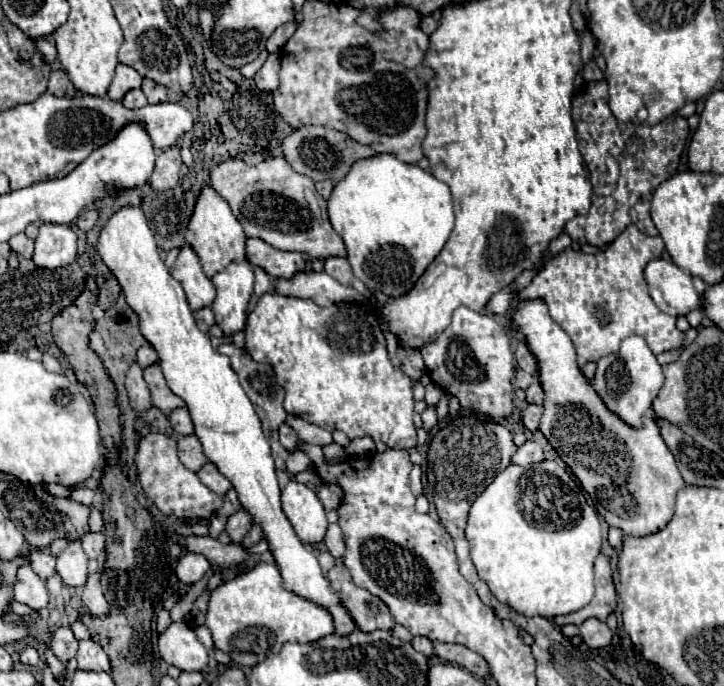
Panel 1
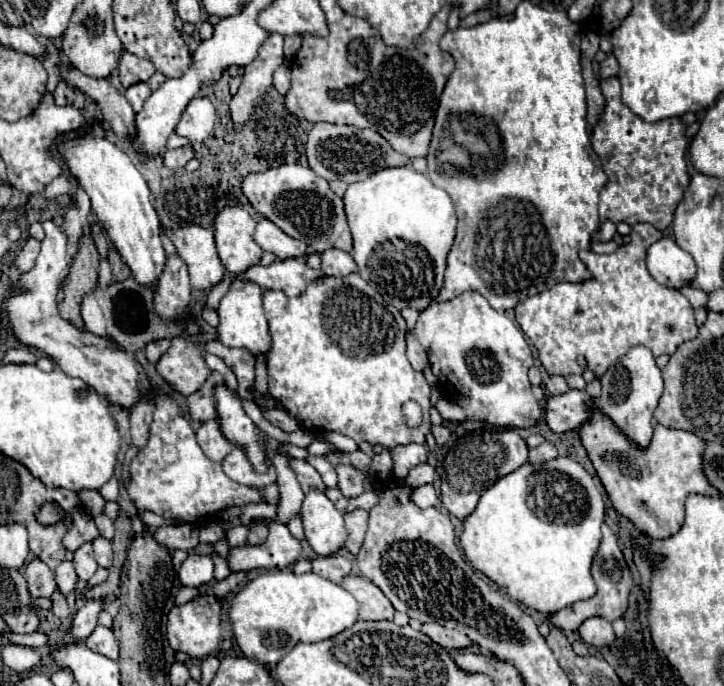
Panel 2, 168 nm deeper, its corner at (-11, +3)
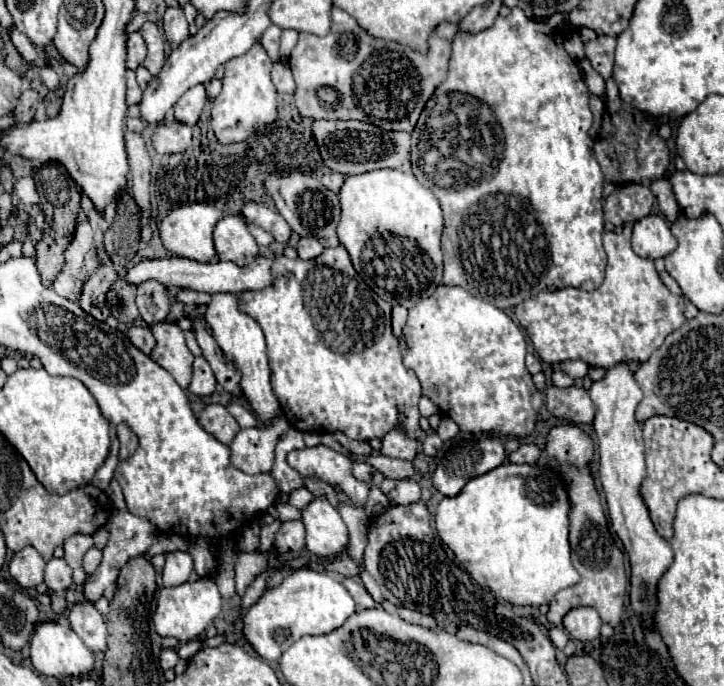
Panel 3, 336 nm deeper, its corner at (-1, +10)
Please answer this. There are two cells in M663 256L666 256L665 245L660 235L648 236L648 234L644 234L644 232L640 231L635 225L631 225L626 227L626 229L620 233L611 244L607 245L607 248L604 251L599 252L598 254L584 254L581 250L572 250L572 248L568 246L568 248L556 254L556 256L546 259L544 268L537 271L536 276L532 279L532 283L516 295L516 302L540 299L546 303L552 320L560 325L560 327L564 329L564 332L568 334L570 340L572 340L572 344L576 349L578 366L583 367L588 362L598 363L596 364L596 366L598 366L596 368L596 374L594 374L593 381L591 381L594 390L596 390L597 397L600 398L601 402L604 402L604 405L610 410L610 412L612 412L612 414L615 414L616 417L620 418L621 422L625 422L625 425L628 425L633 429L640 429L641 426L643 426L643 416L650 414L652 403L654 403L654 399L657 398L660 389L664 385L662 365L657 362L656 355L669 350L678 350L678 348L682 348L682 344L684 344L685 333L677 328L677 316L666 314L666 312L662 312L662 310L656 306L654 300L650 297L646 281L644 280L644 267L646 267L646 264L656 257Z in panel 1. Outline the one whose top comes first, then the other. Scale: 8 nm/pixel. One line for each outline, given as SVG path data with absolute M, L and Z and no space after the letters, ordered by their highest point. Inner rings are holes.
M631 225L598 254L584 254L581 250L572 250L568 246L556 256L546 259L544 268L537 271L532 283L518 292L516 302L540 299L546 303L552 320L560 325L572 340L578 366L581 367L588 362L598 363L600 358L615 354L623 340L634 335L642 337L654 355L678 350L684 344L685 333L677 328L677 316L666 314L656 306L644 280L646 264L656 257L663 256L666 256L665 245L660 235L648 236L635 225Z
M634 335L625 338L615 354L600 358L596 366L596 374L591 383L597 397L625 425L640 429L643 426L643 416L650 414L652 403L664 385L662 365L657 362L656 355L642 337Z

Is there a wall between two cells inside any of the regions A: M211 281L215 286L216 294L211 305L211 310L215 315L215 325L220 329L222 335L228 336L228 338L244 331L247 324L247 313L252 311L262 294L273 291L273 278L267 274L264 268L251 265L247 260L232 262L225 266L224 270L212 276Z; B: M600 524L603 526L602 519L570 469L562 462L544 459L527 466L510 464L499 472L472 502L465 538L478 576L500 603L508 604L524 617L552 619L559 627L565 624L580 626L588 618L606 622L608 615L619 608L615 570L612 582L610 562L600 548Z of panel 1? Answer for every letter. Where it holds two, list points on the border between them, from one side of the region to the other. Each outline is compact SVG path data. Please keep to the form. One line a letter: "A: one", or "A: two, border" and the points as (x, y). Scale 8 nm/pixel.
A: two, border (253, 265), (254, 283), (250, 301), (246, 308), (247, 312)
B: two, border (603, 551), (593, 562), (594, 590), (591, 599), (580, 609), (556, 615), (552, 619)

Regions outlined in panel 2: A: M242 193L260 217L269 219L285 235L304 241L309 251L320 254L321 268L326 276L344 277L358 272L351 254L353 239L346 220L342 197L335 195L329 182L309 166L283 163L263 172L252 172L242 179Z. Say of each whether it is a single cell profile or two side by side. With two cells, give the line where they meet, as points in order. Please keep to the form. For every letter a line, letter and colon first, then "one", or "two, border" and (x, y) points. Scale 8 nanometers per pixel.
A: two, border (319, 253), (331, 247), (341, 248), (350, 253)

